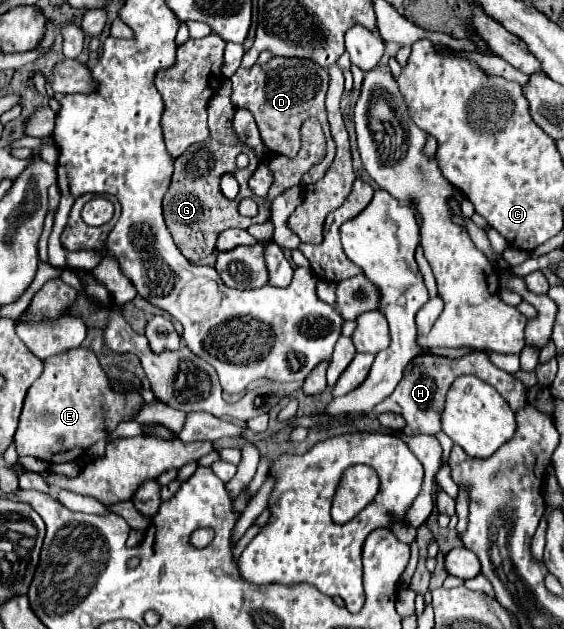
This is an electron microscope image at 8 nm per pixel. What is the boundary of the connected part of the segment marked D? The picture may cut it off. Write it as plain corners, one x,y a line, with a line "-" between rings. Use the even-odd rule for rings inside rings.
272,58
264,66
254,64
252,68
238,68
236,74
230,78
230,82
232,82
232,104
252,112
264,146
274,154
284,154
294,158
298,154
302,122
312,116
318,118
328,140
328,152
320,164
316,164
310,172
304,174
306,184
318,182
330,168
336,154
336,146
330,136
326,106
324,106
328,82
330,82
328,70
316,64
314,60
306,60
306,58

